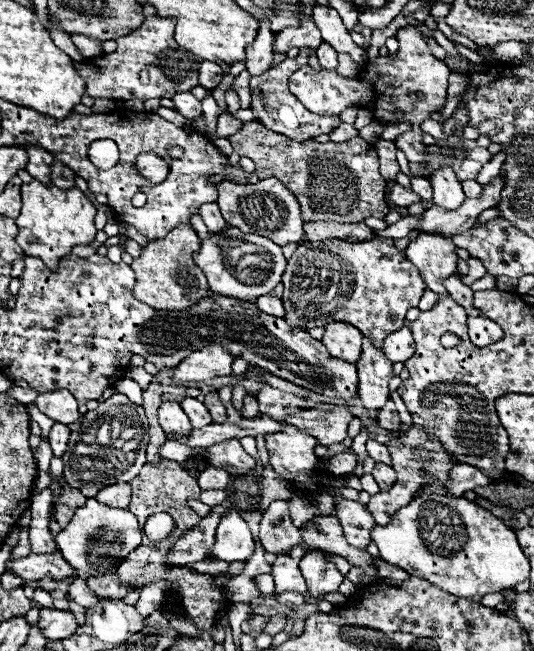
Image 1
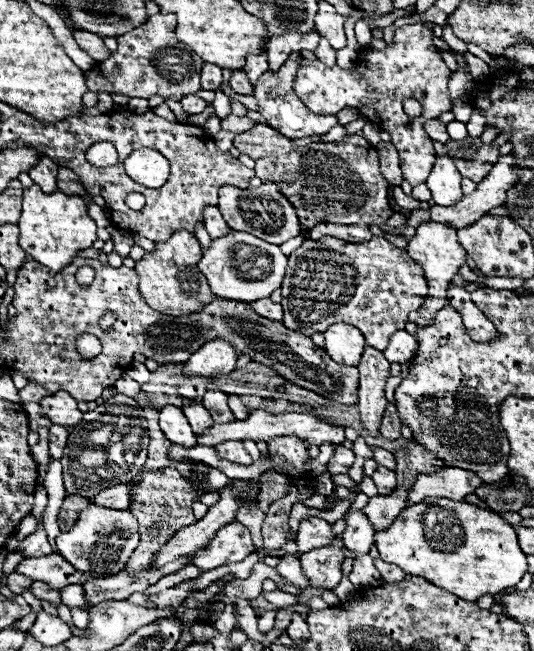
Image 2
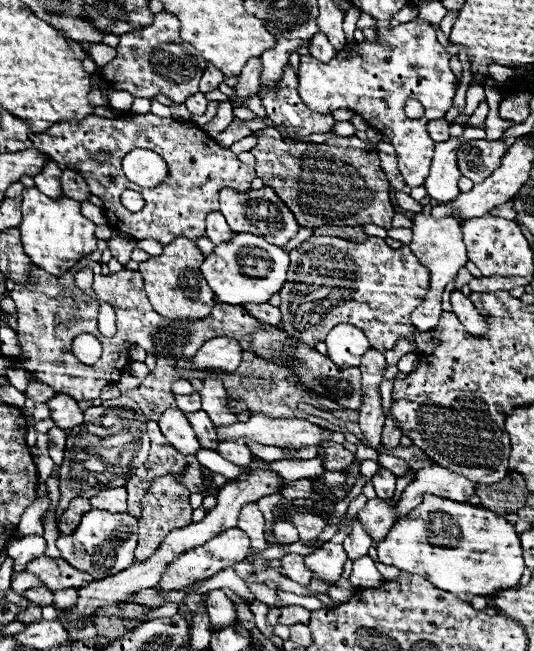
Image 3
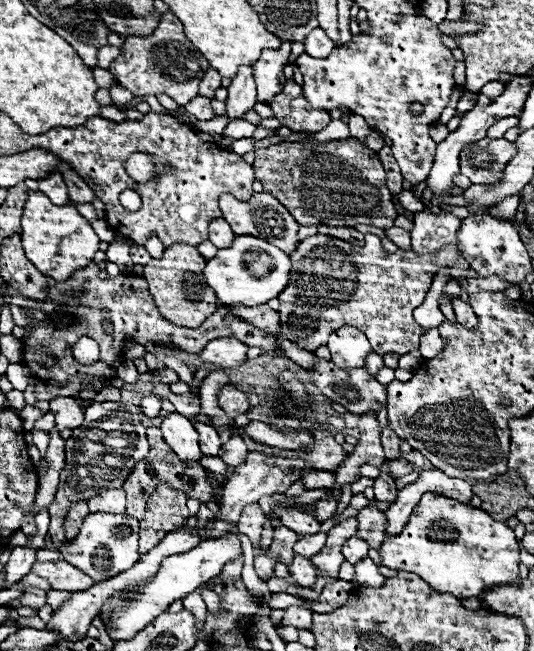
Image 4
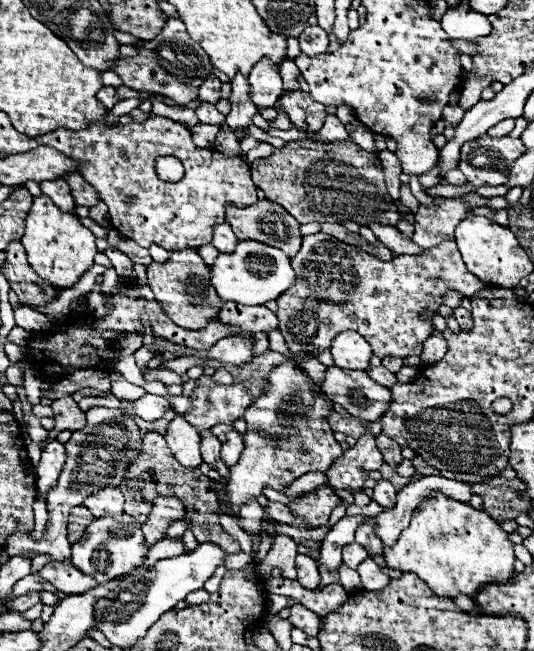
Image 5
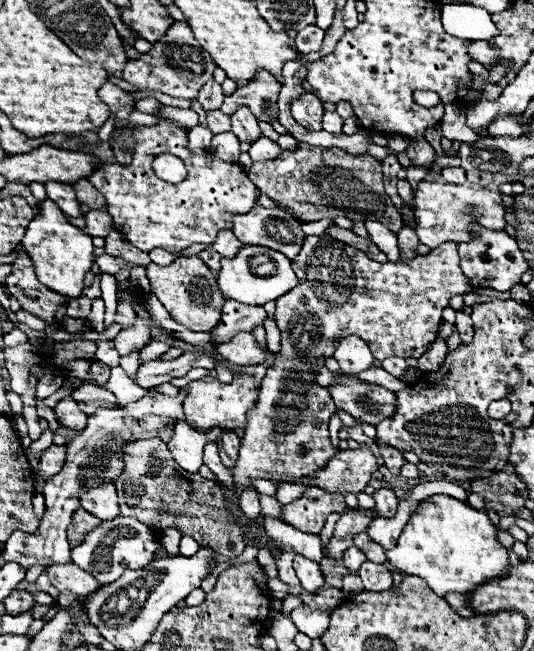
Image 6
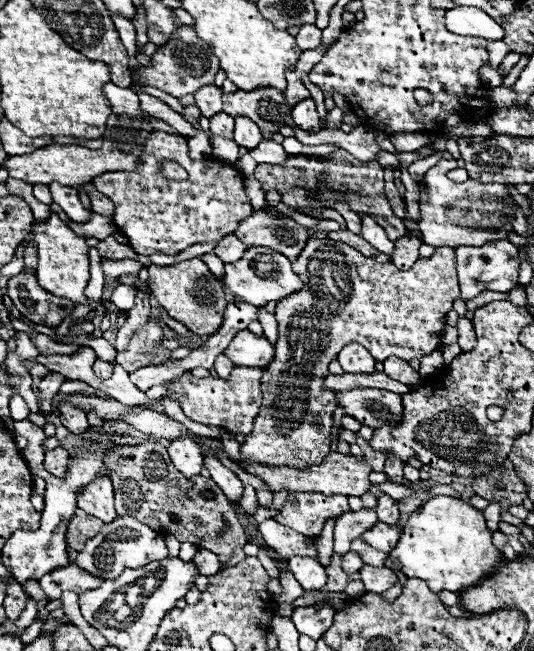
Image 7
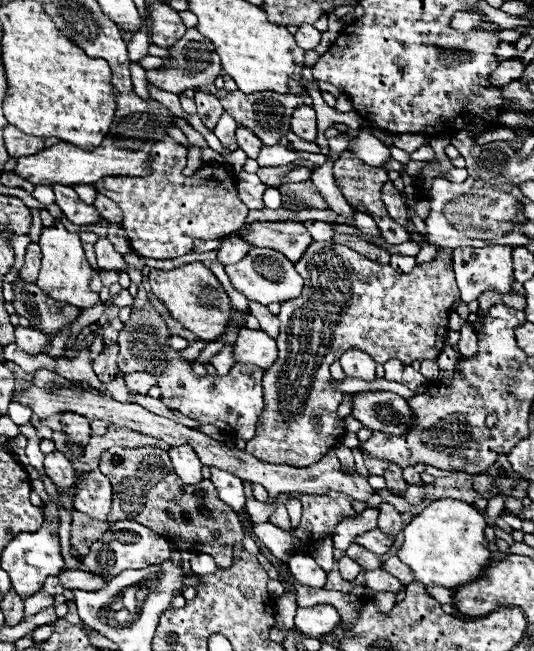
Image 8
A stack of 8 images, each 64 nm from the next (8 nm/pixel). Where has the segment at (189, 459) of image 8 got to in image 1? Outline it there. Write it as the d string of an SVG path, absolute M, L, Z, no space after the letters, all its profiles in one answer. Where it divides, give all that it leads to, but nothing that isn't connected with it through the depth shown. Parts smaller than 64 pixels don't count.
M162 402L162 406L158 408L158 418L160 418L160 426L166 434L190 436L190 432L192 432L190 420L178 402Z

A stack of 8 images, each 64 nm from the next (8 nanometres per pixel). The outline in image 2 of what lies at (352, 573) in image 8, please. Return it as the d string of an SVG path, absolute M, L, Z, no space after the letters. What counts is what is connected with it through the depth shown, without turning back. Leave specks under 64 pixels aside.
M348 512L346 522L348 522L348 526L342 534L344 546L356 556L368 554L370 546L374 544L374 534L376 534L372 524L368 522L368 518L362 512Z

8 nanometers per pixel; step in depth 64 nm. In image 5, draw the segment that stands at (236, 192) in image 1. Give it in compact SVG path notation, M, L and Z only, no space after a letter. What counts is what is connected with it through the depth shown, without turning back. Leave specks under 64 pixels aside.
M258 200L256 204L252 204L248 208L232 208L232 206L228 206L226 208L226 220L232 226L232 230L236 232L238 240L256 240L256 242L268 244L272 248L280 248L290 258L296 256L296 252L300 250L300 242L302 242L300 224L284 208L280 208L276 202Z

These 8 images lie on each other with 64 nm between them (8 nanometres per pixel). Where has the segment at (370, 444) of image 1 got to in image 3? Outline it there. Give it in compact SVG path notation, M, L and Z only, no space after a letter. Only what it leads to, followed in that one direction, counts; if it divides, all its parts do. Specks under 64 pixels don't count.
M382 454L382 456L378 458L378 464L384 466L384 468L388 468L388 470L390 470L392 474L396 474L396 476L404 476L404 474L410 470L410 466L408 466L402 458L388 456L388 454Z

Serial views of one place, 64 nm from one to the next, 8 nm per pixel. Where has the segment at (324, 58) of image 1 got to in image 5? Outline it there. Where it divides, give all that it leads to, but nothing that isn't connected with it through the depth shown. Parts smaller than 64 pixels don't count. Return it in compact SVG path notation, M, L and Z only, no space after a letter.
M308 26L304 32L298 36L300 50L308 56L320 56L326 54L328 48L328 34L320 26Z

